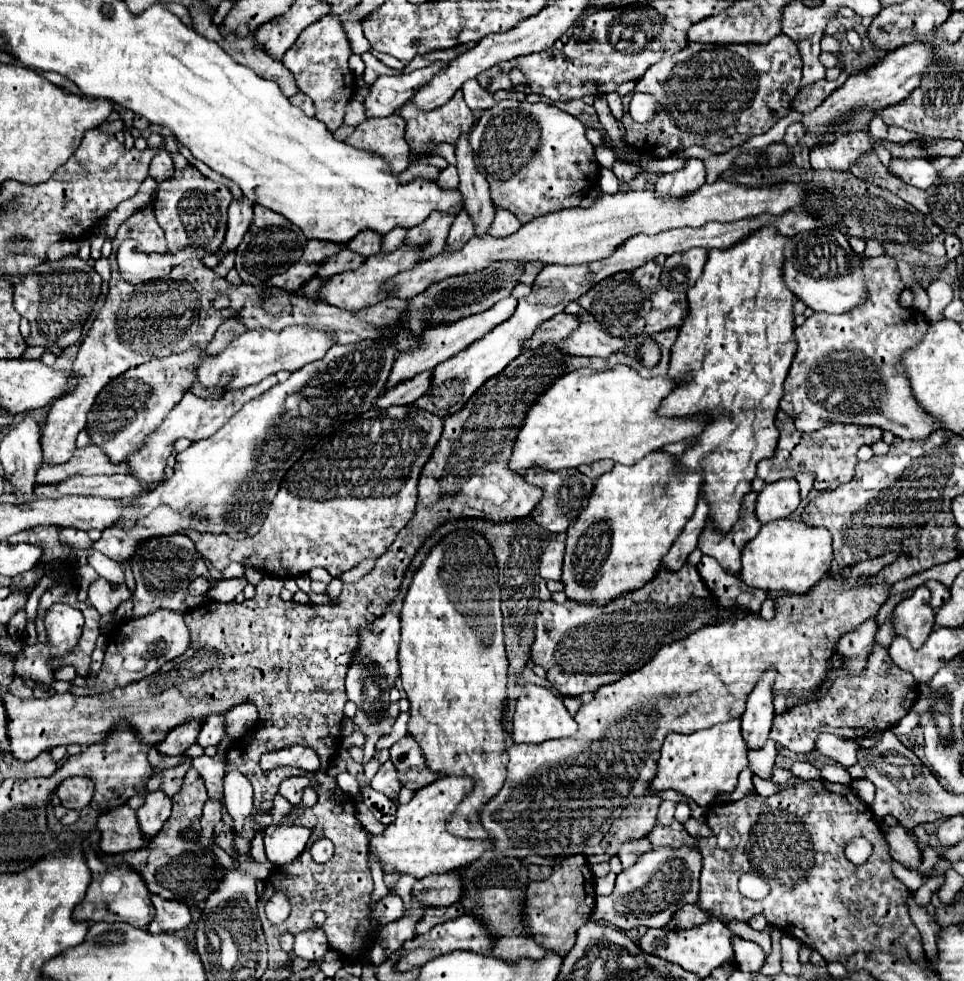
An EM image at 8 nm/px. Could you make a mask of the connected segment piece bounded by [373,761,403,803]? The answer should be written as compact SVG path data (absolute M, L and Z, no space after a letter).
M385 761L373 777L373 789L387 795L393 803L397 803L397 795L401 787L403 785L395 773L395 765L391 765L391 761Z

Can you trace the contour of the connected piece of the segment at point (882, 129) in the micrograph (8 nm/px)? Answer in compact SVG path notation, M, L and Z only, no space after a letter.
M877 115L871 119L869 123L869 133L875 137L875 139L885 139L887 137L887 125L883 123L883 119Z

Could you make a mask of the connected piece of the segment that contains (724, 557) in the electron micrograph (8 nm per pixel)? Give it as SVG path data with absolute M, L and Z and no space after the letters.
M755 491L745 495L739 519L729 531L723 533L713 521L709 521L699 535L699 549L705 555L715 557L729 573L737 573L741 569L741 551L761 529L761 523L755 517L755 501Z

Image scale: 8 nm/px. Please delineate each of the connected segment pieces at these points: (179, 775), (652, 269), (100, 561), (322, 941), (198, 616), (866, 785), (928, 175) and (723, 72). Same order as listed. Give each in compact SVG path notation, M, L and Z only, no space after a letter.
M181 755L181 763L179 763L177 767L163 769L163 771L159 773L159 777L153 775L153 777L149 779L149 783L147 783L147 789L149 789L149 791L161 789L161 791L167 791L169 797L173 797L173 795L179 791L181 781L183 781L183 777L185 777L185 773L187 773L189 767L191 767L191 757L189 757L189 755Z
M657 257L635 271L615 273L603 279L601 283L593 285L583 297L579 297L579 305L585 311L589 311L605 329L609 331L623 329L623 333L627 335L639 335L639 333L651 335L681 325L689 313L689 303L685 293L675 293L669 291L665 285L661 285L659 277L665 259L667 257Z
M91 549L91 553L89 553L89 565L97 571L99 577L107 579L109 583L113 583L113 585L121 585L121 583L125 583L121 565L119 565L117 561L105 557L103 553L95 551L95 549Z
M319 929L301 931L295 935L295 955L307 961L321 961L323 955L329 951L327 937Z
M549 343L539 345L537 349L525 349L515 361L511 361L511 365L507 365L507 371L513 371L513 375L499 373L499 377L491 377L491 381L485 381L483 389L479 389L479 393L475 393L475 397L471 397L471 401L467 401L467 405L463 405L459 413L445 417L445 427L439 445L435 447L433 457L427 461L419 477L419 497L415 517L399 531L399 537L395 537L387 553L383 553L383 557L377 559L369 575L365 575L357 583L343 585L337 605L333 607L313 603L301 605L293 601L285 603L279 597L277 579L267 575L261 581L261 585L257 585L253 599L245 599L243 603L209 601L209 605L205 607L195 607L185 615L185 621L191 631L189 649L181 657L167 661L157 673L153 673L147 679L141 679L139 683L129 683L125 687L117 687L113 691L103 691L99 695L87 695L87 697L77 697L71 693L63 695L55 693L53 697L45 699L37 697L19 699L7 693L3 701L7 709L7 733L11 739L11 753L21 761L29 761L35 759L41 751L49 751L51 747L57 745L99 743L101 737L105 737L115 725L119 725L119 719L129 721L129 725L139 733L137 737L143 743L147 741L151 745L157 745L159 741L163 741L163 737L153 735L167 735L167 731L185 723L187 719L203 723L205 717L211 713L227 711L241 701L253 701L259 707L259 723L253 729L255 733L251 730L251 733L233 741L233 745L229 747L226 754L226 773L231 771L231 767L237 767L245 777L249 777L255 789L255 805L265 811L271 811L273 797L261 795L261 767L259 767L261 755L273 749L301 745L313 749L321 759L321 771L327 771L331 759L337 755L339 749L341 739L339 727L343 719L343 707L347 701L343 691L343 679L351 663L353 651L357 649L357 629L379 617L385 611L385 607L393 601L401 585L405 567L411 563L415 551L427 539L427 535L437 525L459 517L483 517L489 521L511 521L515 517L525 517L541 501L543 489L527 485L521 473L511 471L509 457L527 411L543 395L543 389L547 389L547 385L555 383L559 377L565 375L569 359L571 357L567 357L567 353Z
M861 779L861 781L853 781L851 786L855 793L859 793L859 797L863 799L863 803L868 806L872 804L875 797L875 787L873 787L873 783L869 783L867 779Z
M927 159L891 161L891 171L897 173L905 183L919 189L929 189L931 183L939 181L939 171Z
M785 33L773 37L767 45L707 45L707 43L689 43L679 53L661 59L637 81L635 91L653 93L659 103L659 113L653 121L639 125L629 117L629 111L623 113L625 141L641 155L649 157L667 157L677 149L689 145L707 147L711 153L725 153L731 147L745 143L745 137L761 135L769 131L779 119L789 115L791 101L799 91L801 81L801 53L799 45Z

